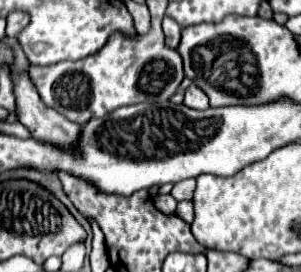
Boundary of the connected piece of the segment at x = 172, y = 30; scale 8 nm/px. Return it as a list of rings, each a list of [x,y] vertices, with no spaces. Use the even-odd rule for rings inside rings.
[[[164,17],[164,23],[162,23],[162,29],[164,29],[164,35],[166,35],[166,45],[170,49],[176,49],[178,43],[180,43],[180,33],[182,33],[182,27],[170,19],[170,17]]]

